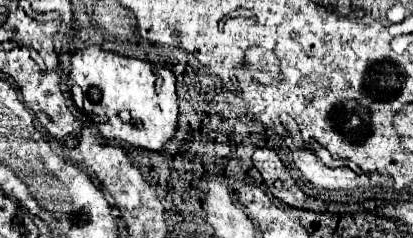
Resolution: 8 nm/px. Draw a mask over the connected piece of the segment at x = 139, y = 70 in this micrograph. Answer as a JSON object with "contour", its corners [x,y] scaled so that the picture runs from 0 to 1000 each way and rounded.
{"contour":[[[211,193],[172,244],[172,345],[196,378],[240,370],[245,420],[225,429],[206,412],[206,471],[235,521],[249,580],[283,580],[317,613],[351,630],[390,630],[429,555],[433,437],[424,395],[424,311],[390,286],[395,353],[375,370],[375,277],[332,244],[303,244],[278,218],[259,218],[240,193]]]}

